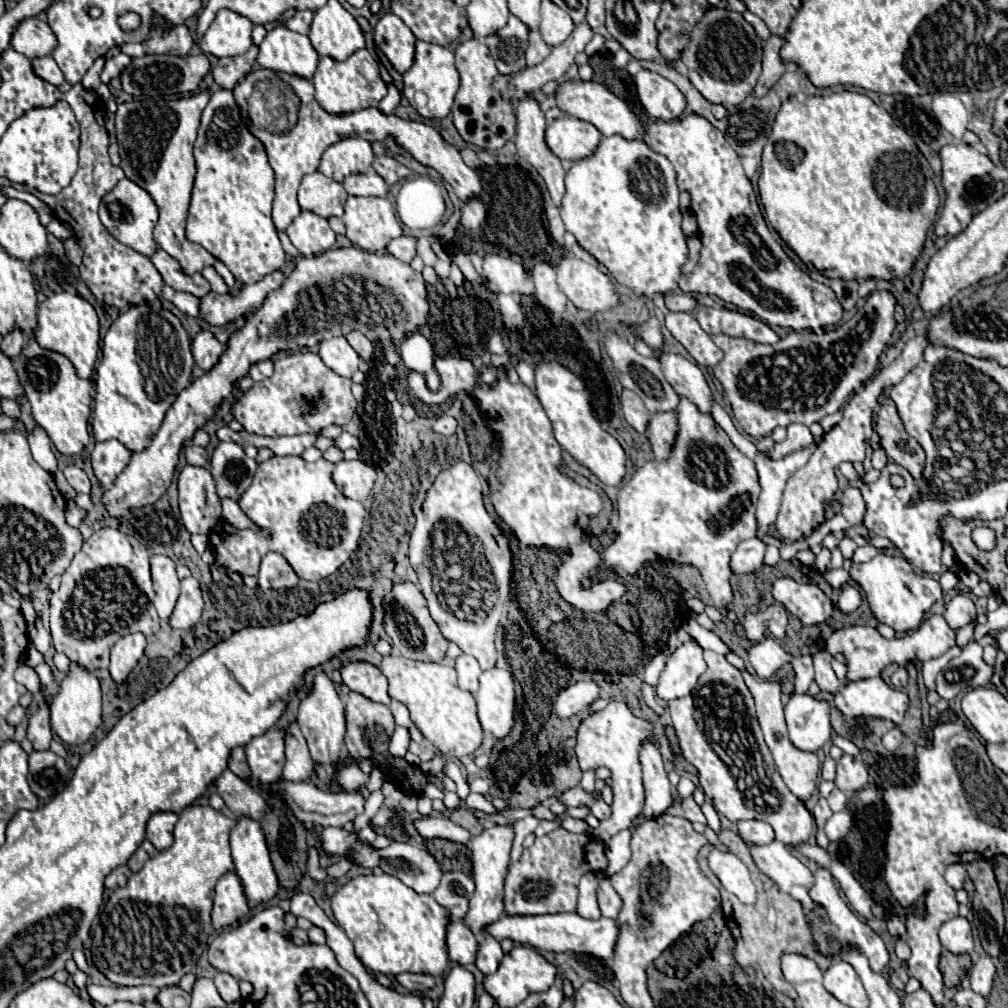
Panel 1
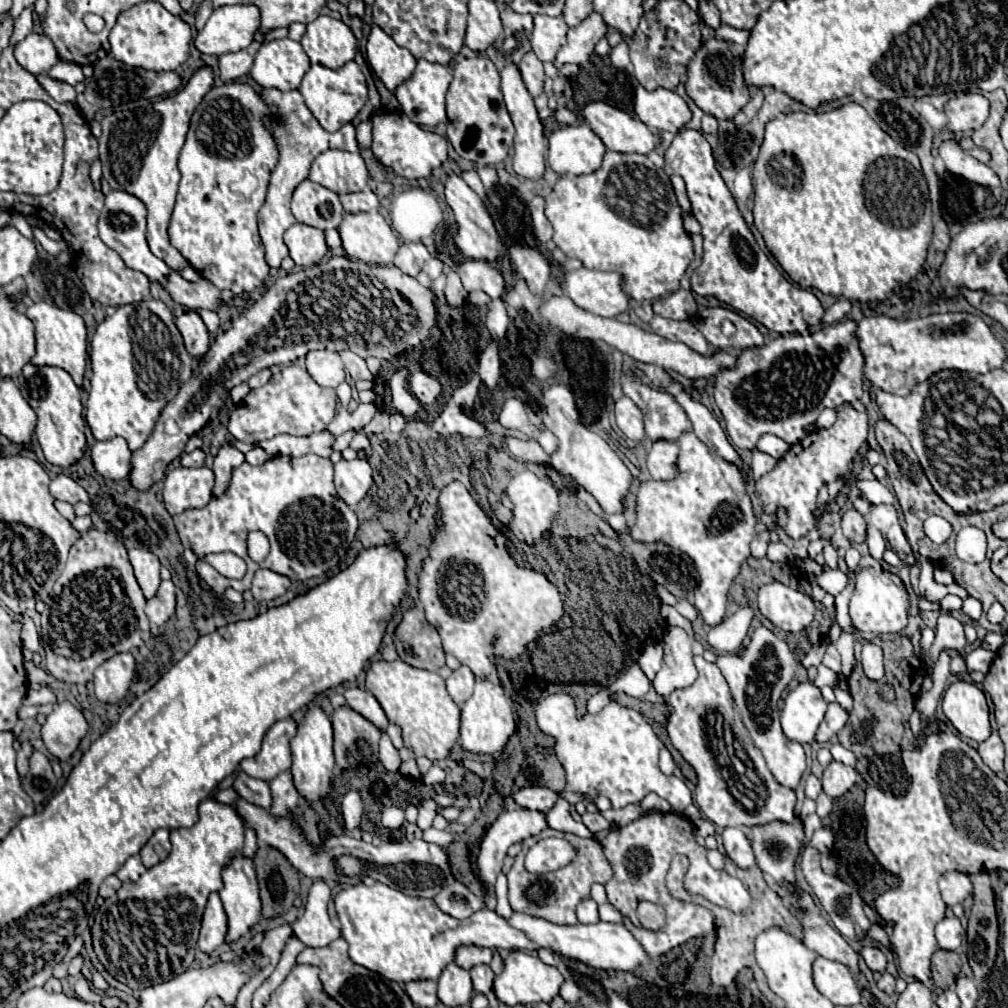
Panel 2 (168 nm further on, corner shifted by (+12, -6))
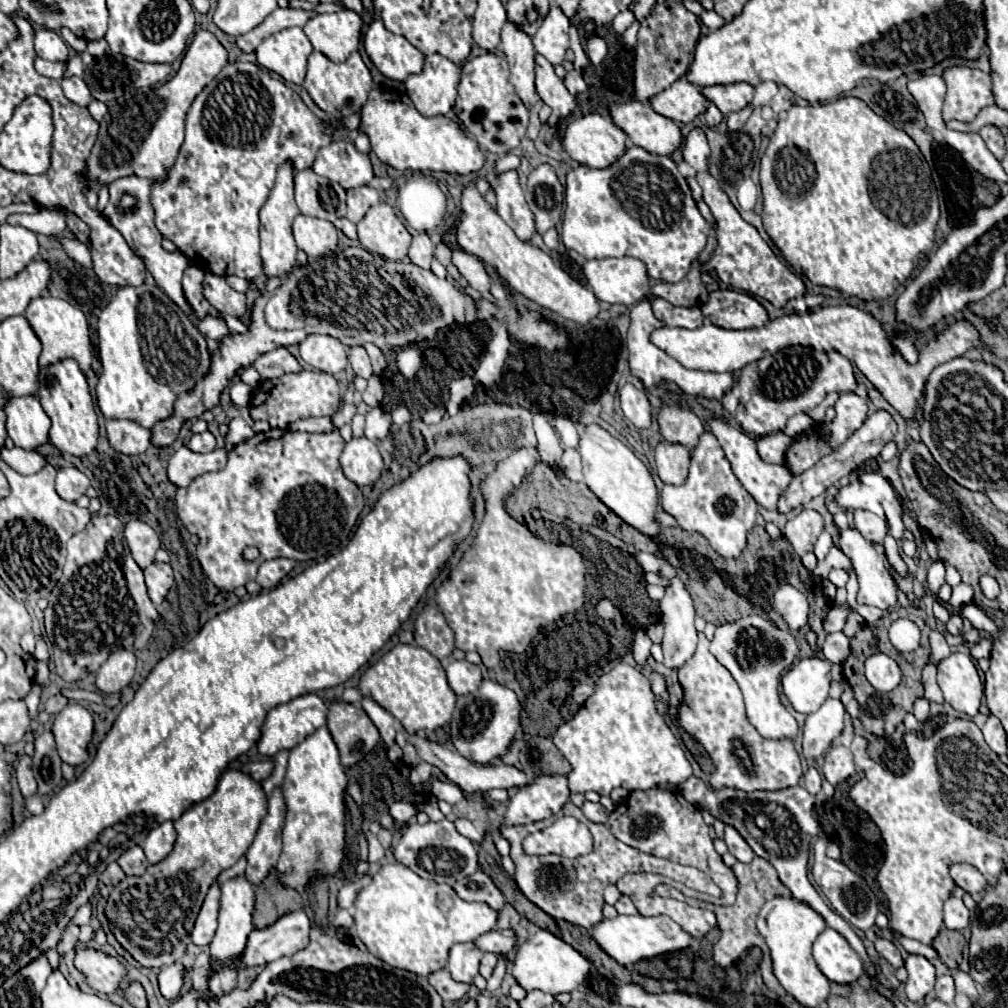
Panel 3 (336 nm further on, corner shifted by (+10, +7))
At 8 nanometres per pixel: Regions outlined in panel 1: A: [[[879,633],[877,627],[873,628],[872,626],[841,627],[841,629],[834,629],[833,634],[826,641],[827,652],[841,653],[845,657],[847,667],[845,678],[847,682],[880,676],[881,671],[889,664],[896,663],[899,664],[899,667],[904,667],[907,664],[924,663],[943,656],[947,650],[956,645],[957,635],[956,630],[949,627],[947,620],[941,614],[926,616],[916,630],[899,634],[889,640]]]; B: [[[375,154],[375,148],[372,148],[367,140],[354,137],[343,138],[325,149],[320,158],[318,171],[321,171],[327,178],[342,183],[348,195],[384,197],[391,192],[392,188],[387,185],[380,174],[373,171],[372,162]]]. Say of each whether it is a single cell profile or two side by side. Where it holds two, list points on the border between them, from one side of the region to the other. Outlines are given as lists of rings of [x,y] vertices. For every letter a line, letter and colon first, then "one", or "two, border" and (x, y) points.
A: one
B: two, border (372, 170), (351, 173), (342, 182)

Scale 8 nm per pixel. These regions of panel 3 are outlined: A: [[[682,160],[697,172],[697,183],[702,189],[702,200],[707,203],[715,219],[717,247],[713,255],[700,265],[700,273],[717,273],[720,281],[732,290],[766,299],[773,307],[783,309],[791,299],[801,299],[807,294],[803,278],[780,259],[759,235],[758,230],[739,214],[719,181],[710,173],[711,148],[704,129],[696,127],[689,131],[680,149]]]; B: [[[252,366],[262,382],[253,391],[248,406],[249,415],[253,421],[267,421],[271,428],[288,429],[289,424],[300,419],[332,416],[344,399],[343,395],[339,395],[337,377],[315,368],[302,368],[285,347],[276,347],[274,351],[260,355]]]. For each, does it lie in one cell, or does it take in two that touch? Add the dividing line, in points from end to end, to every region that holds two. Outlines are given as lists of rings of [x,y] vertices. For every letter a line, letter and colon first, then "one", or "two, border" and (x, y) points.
A: one
B: two, border (302, 369), (296, 372), (285, 372), (276, 377), (262, 380)

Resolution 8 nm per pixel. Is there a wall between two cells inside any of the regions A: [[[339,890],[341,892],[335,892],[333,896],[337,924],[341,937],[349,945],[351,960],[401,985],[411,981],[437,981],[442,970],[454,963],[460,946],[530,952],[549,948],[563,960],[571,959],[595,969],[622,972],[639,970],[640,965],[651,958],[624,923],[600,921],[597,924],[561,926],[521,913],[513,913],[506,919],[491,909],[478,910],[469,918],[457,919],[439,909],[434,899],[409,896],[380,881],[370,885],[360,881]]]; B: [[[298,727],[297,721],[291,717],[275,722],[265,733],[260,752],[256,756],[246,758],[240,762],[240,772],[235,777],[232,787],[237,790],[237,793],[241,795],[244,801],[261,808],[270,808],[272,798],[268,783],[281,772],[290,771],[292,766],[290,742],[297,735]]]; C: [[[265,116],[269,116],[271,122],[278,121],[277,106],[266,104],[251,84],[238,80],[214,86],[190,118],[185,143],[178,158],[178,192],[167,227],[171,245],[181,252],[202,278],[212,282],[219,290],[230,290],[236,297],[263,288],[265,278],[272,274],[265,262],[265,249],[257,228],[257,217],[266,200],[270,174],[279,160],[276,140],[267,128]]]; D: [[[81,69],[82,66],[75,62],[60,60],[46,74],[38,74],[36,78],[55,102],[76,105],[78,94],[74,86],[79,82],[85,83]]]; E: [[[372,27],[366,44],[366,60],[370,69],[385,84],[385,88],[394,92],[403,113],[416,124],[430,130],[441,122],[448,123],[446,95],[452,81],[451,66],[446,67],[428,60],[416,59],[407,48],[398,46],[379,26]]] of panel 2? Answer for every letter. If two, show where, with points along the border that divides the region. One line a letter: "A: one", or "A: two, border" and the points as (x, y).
A: one
B: two, border (240, 771), (245, 771), (253, 777), (265, 779), (268, 782)
C: one
D: two, border (45, 75), (65, 81), (73, 87)
E: two, border (417, 59), (412, 74), (394, 91)

